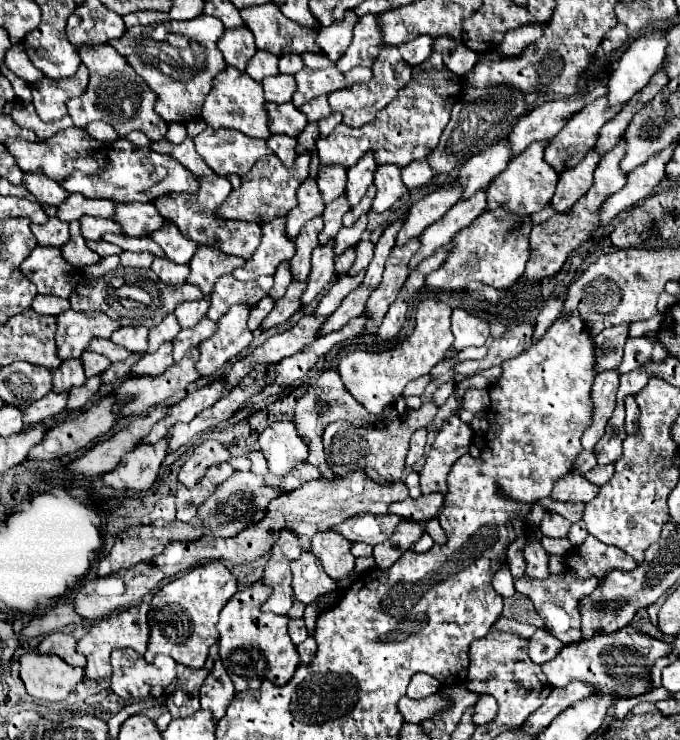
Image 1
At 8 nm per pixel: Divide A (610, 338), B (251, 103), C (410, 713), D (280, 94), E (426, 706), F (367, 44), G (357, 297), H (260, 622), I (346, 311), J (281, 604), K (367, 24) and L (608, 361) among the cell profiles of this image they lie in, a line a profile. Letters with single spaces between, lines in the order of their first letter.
A L
B
C E
D
F K
G I
H
J

